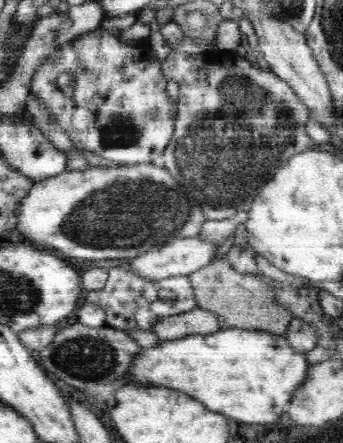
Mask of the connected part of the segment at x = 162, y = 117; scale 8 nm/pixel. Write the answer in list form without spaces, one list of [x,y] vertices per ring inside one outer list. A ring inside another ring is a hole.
[[[101,27],[85,32],[72,42],[62,45],[44,64],[35,68],[33,90],[47,104],[57,124],[79,142],[77,150],[89,150],[115,164],[152,163],[163,155],[175,128],[177,104],[165,89],[167,79],[163,76],[161,63],[146,42],[125,42],[110,30]]]

